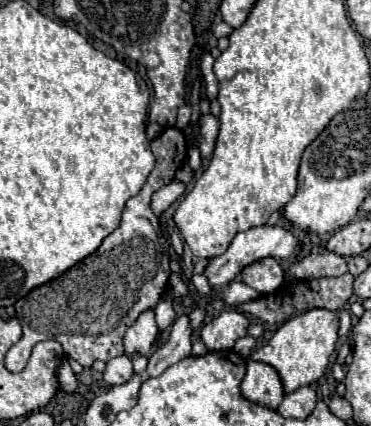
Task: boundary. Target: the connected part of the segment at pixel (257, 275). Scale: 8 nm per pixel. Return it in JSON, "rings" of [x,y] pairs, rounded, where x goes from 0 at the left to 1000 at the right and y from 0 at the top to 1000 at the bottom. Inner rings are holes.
{"rings":[[[704,606],[682,620],[671,620],[666,629],[655,629],[650,653],[666,671],[693,681],[698,690],[741,685],[768,657],[763,629],[741,606]]]}

